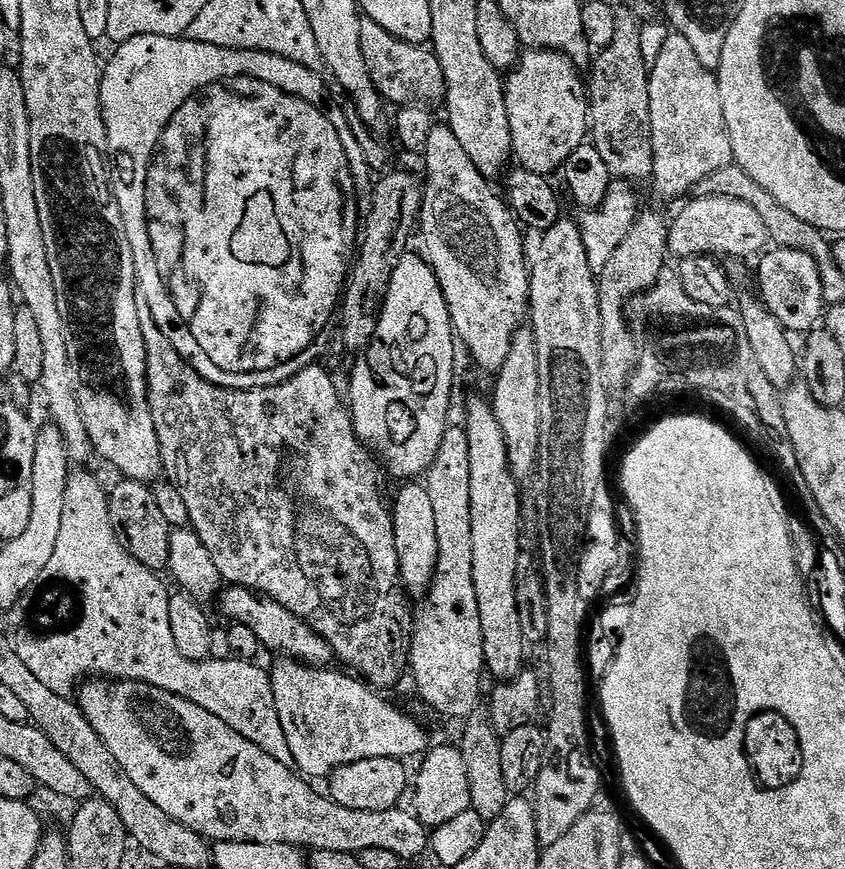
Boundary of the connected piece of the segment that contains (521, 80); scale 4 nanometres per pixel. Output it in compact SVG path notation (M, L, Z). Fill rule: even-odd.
M528 50L521 55L516 67L507 77L504 85L506 114L510 118L512 135L512 154L521 169L536 175L551 177L551 172L563 169L567 159L585 143L590 132L590 104L580 91L586 84L580 81L581 73L576 66L558 52Z

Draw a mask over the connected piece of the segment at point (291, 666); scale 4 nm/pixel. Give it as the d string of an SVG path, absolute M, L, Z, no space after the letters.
M293 658L280 659L284 660L270 668L274 706L278 710L282 730L286 730L286 742L290 742L292 764L305 777L327 778L336 768L350 762L362 762L366 758L394 758L408 762L411 761L411 756L420 758L429 751L428 734L423 726L406 713L399 712L394 705L387 704L380 697L383 695L369 687L363 679L347 671L335 672L335 667L332 666L313 666Z

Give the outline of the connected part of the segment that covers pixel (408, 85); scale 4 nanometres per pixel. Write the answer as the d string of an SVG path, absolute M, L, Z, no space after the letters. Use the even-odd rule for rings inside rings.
M367 18L361 19L360 34L362 38L362 58L366 58L366 70L370 70L370 78L374 86L384 97L389 105L403 105L407 102L412 106L432 106L436 100L436 84L438 88L438 73L440 63L436 57L435 51L431 47L421 46L419 44L408 44L404 40L394 38L378 22Z

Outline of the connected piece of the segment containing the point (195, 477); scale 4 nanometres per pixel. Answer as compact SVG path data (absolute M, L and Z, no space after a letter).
M163 334L157 335L156 344L148 344L148 394L157 436L164 450L176 452L176 480L180 483L180 496L184 499L182 508L188 512L188 521L200 536L206 550L210 550L210 558L214 558L214 566L220 571L221 581L232 586L251 588L253 592L278 602L318 633L331 646L333 653L349 664L349 669L357 668L352 670L359 673L373 689L385 690L384 688L392 688L399 682L400 667L403 664L405 667L406 664L406 592L400 578L392 513L386 504L384 508L384 500L380 497L380 480L376 477L377 461L373 453L357 438L356 431L352 428L352 417L342 399L341 389L340 392L338 390L337 381L330 376L320 384L326 386L326 402L316 400L312 414L312 394L290 394L290 384L286 379L281 384L271 384L265 388L223 388L209 380L203 380Z

